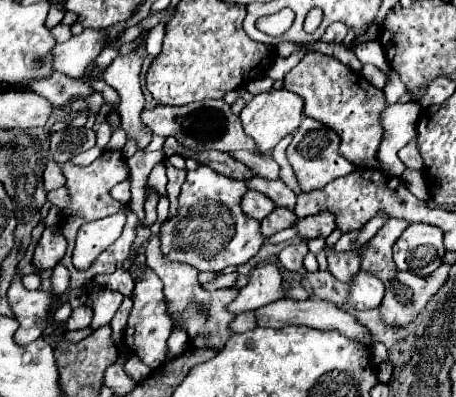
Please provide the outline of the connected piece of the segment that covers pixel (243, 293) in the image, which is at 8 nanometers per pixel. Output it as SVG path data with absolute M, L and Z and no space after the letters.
M266 261L262 265L262 269L254 269L250 273L248 285L240 289L238 297L230 303L228 309L238 315L242 311L258 309L258 307L264 307L272 301L291 297L295 300L306 300L309 298L309 294L300 286L284 292L278 265L274 265L272 261Z

